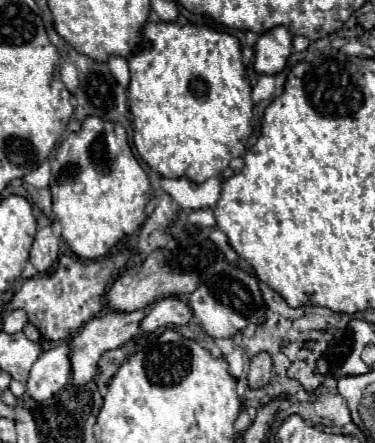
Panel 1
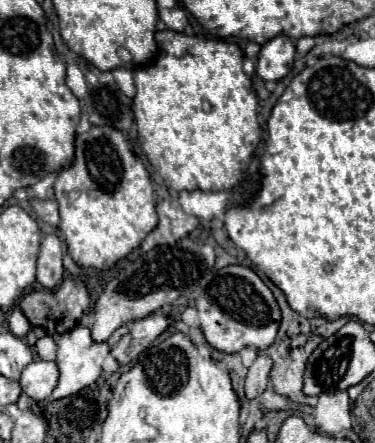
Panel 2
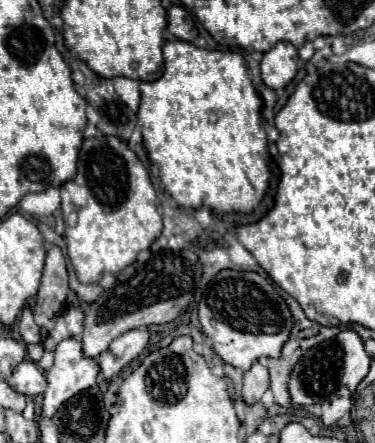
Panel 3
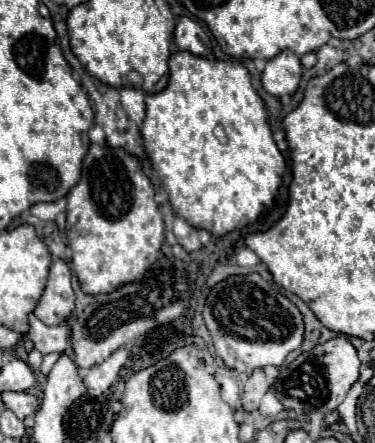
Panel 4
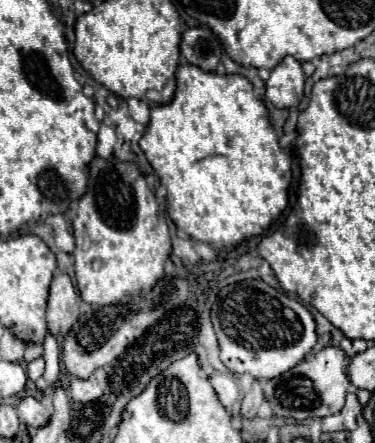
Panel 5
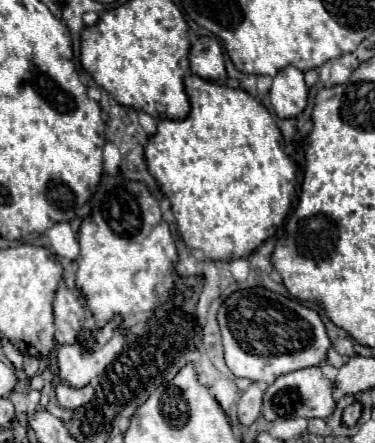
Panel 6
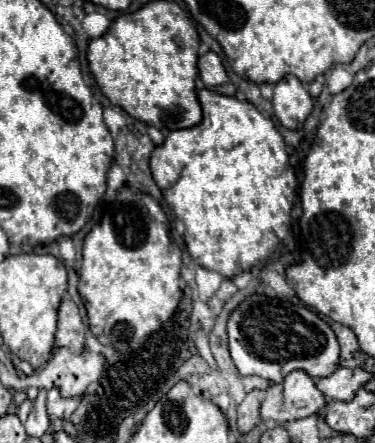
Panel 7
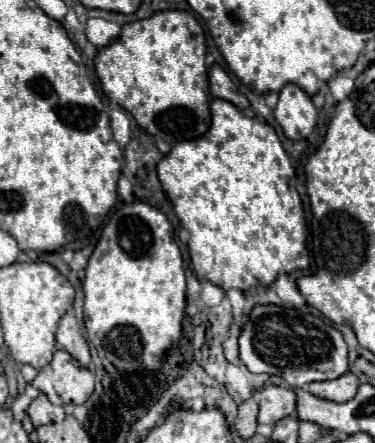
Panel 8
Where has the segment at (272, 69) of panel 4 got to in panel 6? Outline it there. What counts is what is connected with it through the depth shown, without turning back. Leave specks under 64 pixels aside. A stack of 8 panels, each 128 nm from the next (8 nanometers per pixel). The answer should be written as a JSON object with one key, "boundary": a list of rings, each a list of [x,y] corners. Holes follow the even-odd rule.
{"boundary":[[[294,66],[280,70],[274,76],[274,84],[270,88],[270,102],[280,118],[296,118],[298,114],[302,114],[308,104],[304,74]]]}

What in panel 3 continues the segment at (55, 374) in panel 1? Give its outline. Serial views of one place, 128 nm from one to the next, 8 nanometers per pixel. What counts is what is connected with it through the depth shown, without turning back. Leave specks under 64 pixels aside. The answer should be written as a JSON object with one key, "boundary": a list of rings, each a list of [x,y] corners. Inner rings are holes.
{"boundary":[[[22,360],[16,366],[16,372],[12,372],[8,378],[8,384],[12,384],[12,388],[24,396],[38,396],[46,390],[46,376],[38,364],[32,360]]]}

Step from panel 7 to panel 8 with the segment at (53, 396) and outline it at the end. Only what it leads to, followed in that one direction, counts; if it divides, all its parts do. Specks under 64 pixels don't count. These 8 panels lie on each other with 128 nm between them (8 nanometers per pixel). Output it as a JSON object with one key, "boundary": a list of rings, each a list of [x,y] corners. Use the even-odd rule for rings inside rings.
{"boundary":[[[38,394],[32,400],[32,404],[28,406],[28,416],[30,416],[34,426],[42,426],[42,424],[64,420],[66,408],[64,406],[54,406],[44,394]]]}

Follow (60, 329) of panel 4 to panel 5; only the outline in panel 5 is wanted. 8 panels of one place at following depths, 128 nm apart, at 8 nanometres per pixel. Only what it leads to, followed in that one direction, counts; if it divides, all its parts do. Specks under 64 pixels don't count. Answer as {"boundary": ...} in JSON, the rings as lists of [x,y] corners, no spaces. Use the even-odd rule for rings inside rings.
{"boundary":[[[48,334],[44,340],[44,360],[46,360],[44,380],[52,388],[58,382],[58,374],[60,374],[60,344],[52,334]]]}

